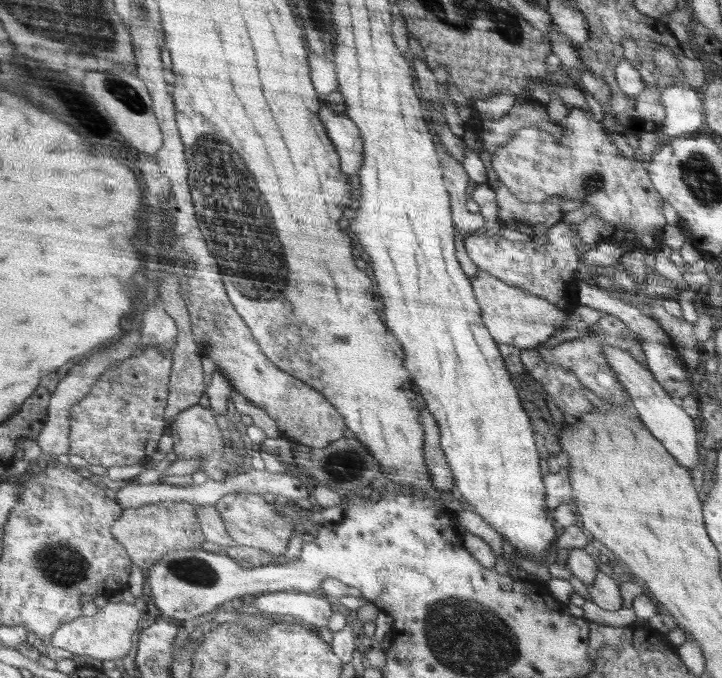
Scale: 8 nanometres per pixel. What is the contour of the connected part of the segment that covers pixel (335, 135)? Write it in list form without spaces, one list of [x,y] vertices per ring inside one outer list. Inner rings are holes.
[[[320,106],[319,117],[323,125],[327,127],[327,134],[335,145],[342,162],[341,168],[344,174],[356,177],[359,169],[363,168],[364,140],[363,134],[352,119],[339,111],[332,110],[330,106]]]

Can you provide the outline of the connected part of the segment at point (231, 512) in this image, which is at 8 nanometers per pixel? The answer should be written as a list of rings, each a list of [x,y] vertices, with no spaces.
[[[233,492],[223,496],[217,507],[229,538],[234,544],[257,549],[276,557],[284,555],[289,550],[290,538],[294,536],[294,524],[288,516],[276,514],[274,504],[268,504],[262,496],[256,493]]]

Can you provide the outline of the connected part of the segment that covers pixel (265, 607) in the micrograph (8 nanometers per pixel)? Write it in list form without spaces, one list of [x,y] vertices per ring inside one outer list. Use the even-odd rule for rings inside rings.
[[[295,589],[261,593],[248,598],[246,606],[254,606],[266,614],[290,614],[323,631],[326,631],[332,613],[330,603],[324,600],[323,594]]]

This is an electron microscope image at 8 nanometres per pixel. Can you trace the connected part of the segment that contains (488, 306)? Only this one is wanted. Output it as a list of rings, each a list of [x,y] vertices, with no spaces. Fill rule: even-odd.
[[[478,269],[472,278],[475,285],[476,298],[483,309],[483,322],[491,330],[492,338],[501,344],[514,346],[522,350],[537,350],[538,345],[560,333],[567,327],[571,313],[562,312],[559,307],[552,306],[547,299],[532,294],[531,291],[506,283],[495,275]]]

